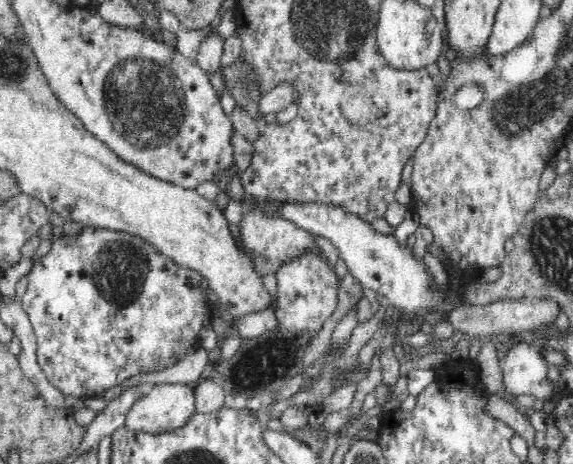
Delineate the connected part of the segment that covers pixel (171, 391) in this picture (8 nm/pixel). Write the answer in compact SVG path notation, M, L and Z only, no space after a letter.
M163 384L149 387L145 395L133 405L128 412L123 427L133 432L162 433L184 427L194 414L195 408L194 389L187 384Z

